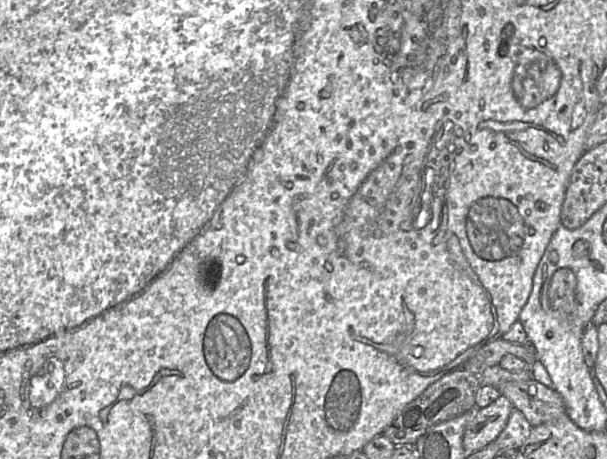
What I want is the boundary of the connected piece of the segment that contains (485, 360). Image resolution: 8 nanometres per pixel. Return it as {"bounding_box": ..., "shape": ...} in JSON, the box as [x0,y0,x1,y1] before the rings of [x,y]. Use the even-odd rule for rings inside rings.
{"bounding_box":[462,338,536,377],"shape":[[[498,338],[480,348],[465,362],[462,368],[479,377],[486,368],[498,365],[507,354],[522,359],[528,367],[536,361],[536,352],[535,354],[529,353],[521,343],[508,342],[503,338]]]}

